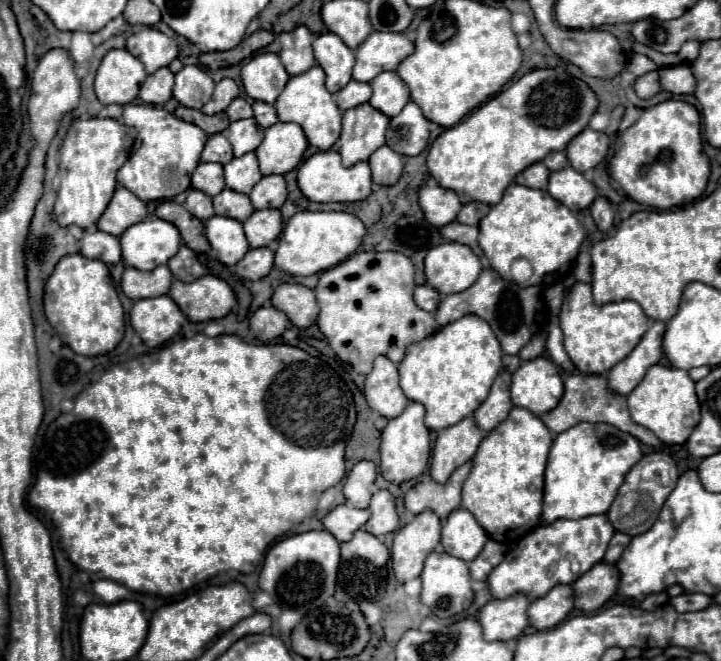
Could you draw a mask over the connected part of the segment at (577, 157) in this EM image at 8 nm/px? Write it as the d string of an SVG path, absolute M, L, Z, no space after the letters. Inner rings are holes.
M585 128L567 144L565 154L575 170L587 172L607 156L607 150L609 150L607 134Z

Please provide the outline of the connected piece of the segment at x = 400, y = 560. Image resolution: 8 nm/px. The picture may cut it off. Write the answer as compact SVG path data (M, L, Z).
M431 510L417 514L395 534L391 548L391 566L399 584L405 584L421 574L423 560L429 552L435 550L439 538L441 520Z

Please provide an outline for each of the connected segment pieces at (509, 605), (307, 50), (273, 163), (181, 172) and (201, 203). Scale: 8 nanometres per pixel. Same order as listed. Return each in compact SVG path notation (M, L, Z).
M515 594L505 600L491 600L479 612L479 624L483 626L483 638L509 642L521 636L527 626L529 598Z
M299 26L292 32L280 33L278 38L281 43L279 58L289 76L303 74L305 70L315 66L315 58L311 50L313 34L305 26Z
M277 122L265 130L265 138L255 150L261 174L287 174L303 158L307 138L297 124Z
M127 104L121 122L137 130L137 146L119 168L117 182L143 202L171 200L173 196L185 192L191 186L191 174L199 164L201 150L209 136L199 126L183 122L157 106Z
M191 190L187 194L187 200L185 200L185 208L195 216L199 218L201 222L209 220L215 212L213 212L213 204L211 204L211 196L203 194L201 190Z

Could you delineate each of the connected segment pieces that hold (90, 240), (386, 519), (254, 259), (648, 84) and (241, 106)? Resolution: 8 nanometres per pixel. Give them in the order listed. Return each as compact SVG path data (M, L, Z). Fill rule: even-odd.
M87 230L81 238L81 254L85 258L101 260L107 266L113 266L121 260L121 248L119 238L105 234L101 230Z
M377 490L369 504L371 518L363 526L373 536L381 536L387 532L395 532L399 528L399 516L395 510L395 498L387 490Z
M255 248L249 250L243 260L235 264L235 272L243 280L259 280L269 274L273 266L273 252L269 248Z
M655 70L643 74L643 76L639 76L635 80L635 92L637 92L639 98L651 98L659 90L661 90L661 86L659 86L659 74Z
M235 98L229 106L227 106L227 116L229 120L243 120L243 118L251 118L253 116L253 110L251 106L247 104L245 98Z

